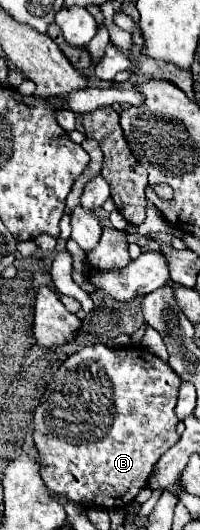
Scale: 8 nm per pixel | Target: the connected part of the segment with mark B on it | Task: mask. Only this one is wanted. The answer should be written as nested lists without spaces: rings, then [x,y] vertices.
[[[96,343],[96,345],[88,345],[84,349],[80,349],[78,353],[70,355],[66,361],[62,361],[62,365],[48,377],[46,381],[46,391],[40,397],[38,407],[34,409],[34,429],[32,429],[32,439],[34,439],[34,447],[38,451],[40,457],[40,477],[44,479],[44,485],[54,491],[54,493],[64,493],[70,501],[80,503],[80,505],[92,505],[92,507],[104,507],[104,509],[124,509],[128,505],[132,505],[132,501],[136,499],[136,495],[140,493],[140,489],[146,487],[146,481],[154,469],[154,465],[158,463],[158,459],[172,447],[178,443],[180,435],[176,433],[176,423],[180,421],[174,413],[176,407],[176,397],[178,397],[178,387],[180,387],[180,379],[178,375],[168,369],[168,363],[164,363],[162,359],[158,359],[156,355],[148,353],[142,347],[126,347],[126,349],[112,349],[108,345]]]

